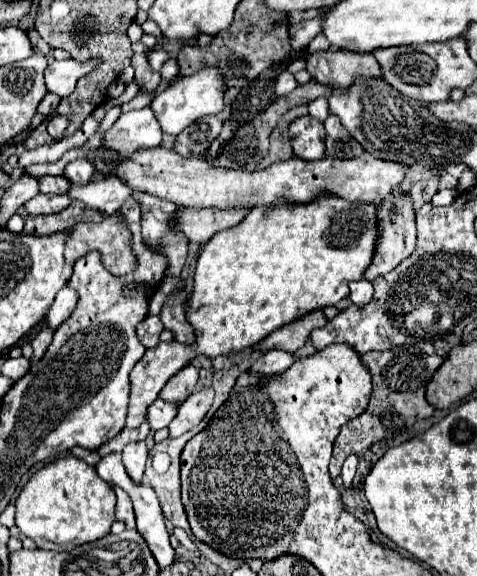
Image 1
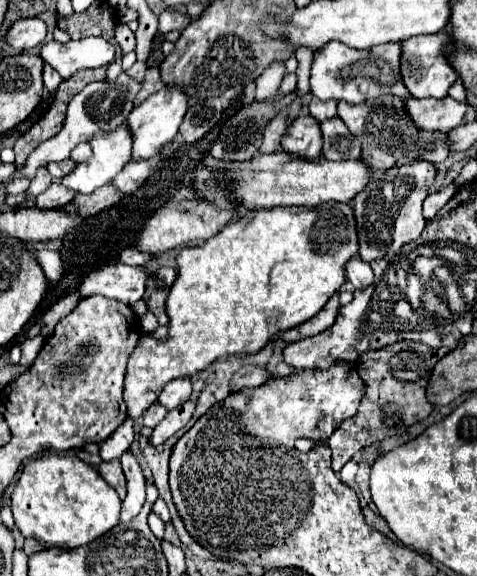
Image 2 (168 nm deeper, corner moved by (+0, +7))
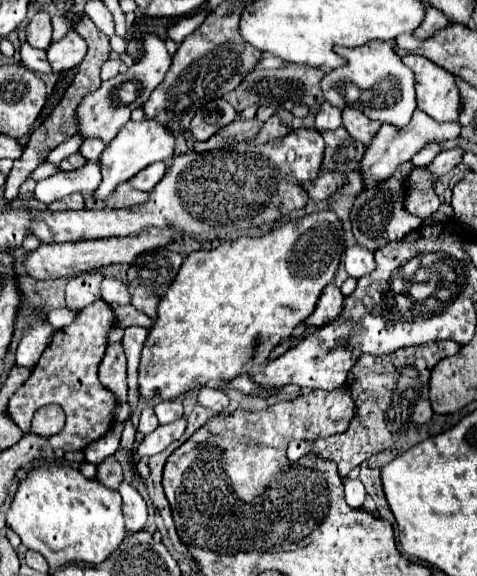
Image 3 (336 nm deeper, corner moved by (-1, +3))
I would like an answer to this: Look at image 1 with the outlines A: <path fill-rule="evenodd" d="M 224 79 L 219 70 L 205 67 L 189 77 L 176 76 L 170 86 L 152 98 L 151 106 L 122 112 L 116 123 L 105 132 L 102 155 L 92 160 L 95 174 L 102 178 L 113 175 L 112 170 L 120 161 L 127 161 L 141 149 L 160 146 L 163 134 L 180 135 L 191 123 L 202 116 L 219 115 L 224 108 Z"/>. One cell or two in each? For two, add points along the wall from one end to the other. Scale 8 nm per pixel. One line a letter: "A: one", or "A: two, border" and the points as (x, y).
A: two, border (151, 106), (153, 115), (163, 133)

